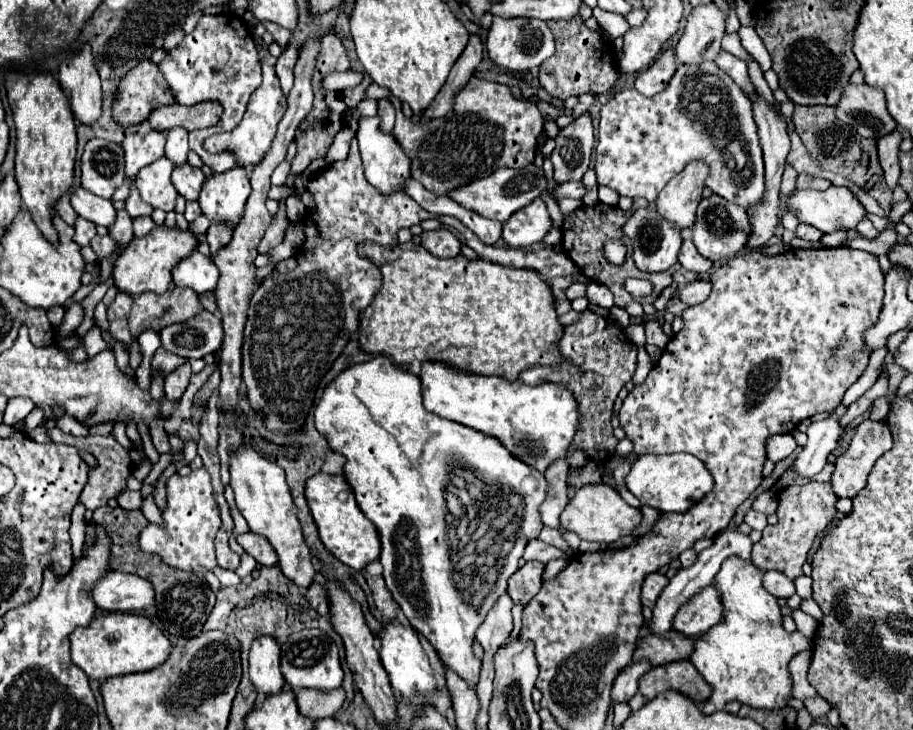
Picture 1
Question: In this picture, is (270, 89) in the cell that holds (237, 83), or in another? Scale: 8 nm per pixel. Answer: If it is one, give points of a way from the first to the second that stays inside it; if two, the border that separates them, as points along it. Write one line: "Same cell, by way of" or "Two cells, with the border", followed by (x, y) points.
Two cells, with the border (216, 134), (236, 129), (243, 119), (252, 93), (255, 93), (263, 83), (262, 63), (260, 63), (260, 56), (253, 35)

